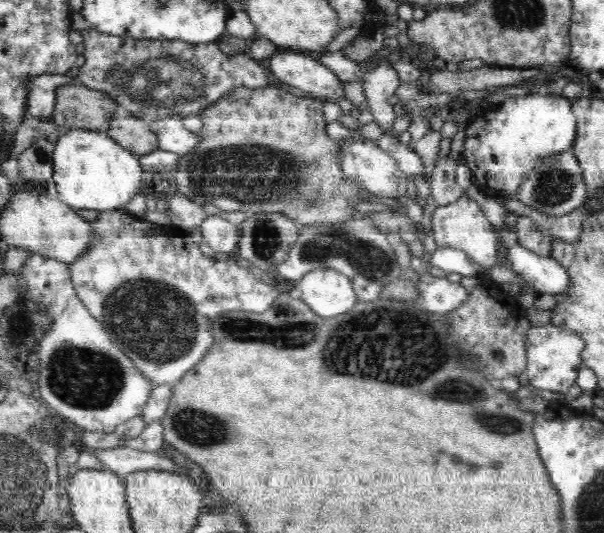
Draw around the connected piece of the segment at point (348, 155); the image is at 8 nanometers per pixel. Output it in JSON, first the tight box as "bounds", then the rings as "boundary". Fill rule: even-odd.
{"bounds":[340,139,410,197],"boundary":[[[351,139],[342,143],[340,149],[340,166],[344,177],[355,185],[364,187],[367,192],[374,193],[379,197],[406,196],[405,187],[410,176],[398,168],[397,162],[379,148],[375,142],[366,142],[365,139]]]}

